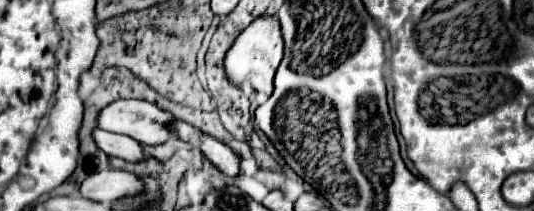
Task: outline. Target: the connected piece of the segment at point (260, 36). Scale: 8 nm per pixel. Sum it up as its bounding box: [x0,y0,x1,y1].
[226,16,284,92]

